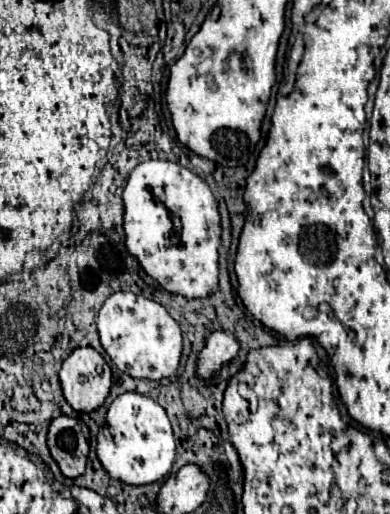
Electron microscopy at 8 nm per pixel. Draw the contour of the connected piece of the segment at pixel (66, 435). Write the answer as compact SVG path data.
M58 416L48 430L48 446L52 458L58 462L66 478L78 478L84 474L90 452L90 430L80 418Z

